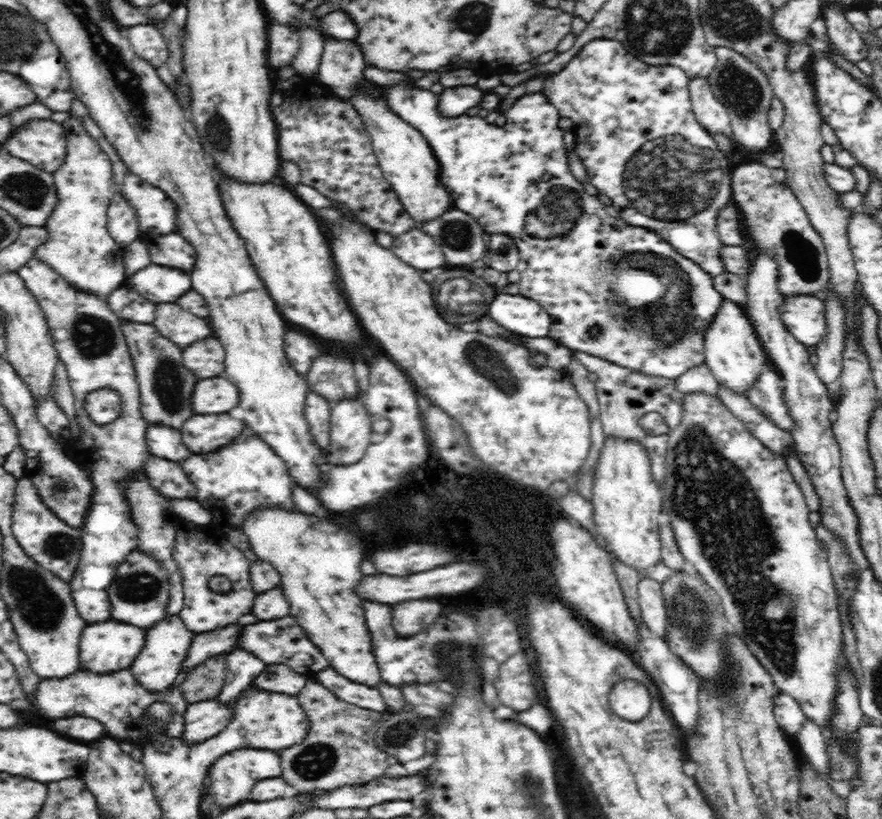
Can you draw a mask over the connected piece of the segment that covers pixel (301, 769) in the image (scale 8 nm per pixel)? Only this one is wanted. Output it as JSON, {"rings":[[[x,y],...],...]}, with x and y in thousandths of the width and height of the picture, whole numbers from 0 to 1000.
{"rings":[[[349,828],[337,847],[349,874],[349,896],[340,908],[317,918],[320,947],[338,967],[376,966],[390,960],[412,960],[431,950],[450,928],[426,908],[425,896],[438,872],[385,855],[361,832]]]}

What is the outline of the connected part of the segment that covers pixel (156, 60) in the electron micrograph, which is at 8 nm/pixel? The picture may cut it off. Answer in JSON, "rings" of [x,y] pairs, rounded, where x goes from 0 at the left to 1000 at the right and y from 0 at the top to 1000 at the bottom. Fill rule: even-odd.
{"rings":[[[172,29],[145,33],[144,49],[152,65],[172,82],[183,82],[190,73],[190,55],[183,37]]]}

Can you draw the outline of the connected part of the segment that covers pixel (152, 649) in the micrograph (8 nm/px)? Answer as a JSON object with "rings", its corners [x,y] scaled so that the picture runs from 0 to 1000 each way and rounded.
{"rings":[[[189,750],[181,759],[167,768],[164,779],[163,791],[152,805],[147,817],[163,840],[170,845],[181,845],[192,840],[200,830],[221,777],[211,767],[202,750]]]}

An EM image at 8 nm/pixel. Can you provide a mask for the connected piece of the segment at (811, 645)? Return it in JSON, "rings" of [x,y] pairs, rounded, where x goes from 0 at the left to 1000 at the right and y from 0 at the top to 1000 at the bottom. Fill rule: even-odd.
{"rings":[[[797,479],[776,481],[776,505],[766,523],[759,526],[756,552],[754,557],[754,581],[747,590],[752,601],[751,621],[753,634],[762,642],[768,667],[777,679],[779,689],[798,707],[807,720],[817,730],[820,747],[827,762],[828,770],[840,779],[842,786],[855,797],[864,813],[874,823],[879,836],[900,851],[906,857],[914,877],[927,885],[927,891],[938,893],[940,879],[944,873],[944,852],[951,841],[951,803],[957,800],[957,778],[948,729],[947,708],[938,683],[938,676],[931,672],[924,647],[918,642],[918,623],[912,612],[909,598],[895,575],[891,563],[874,552],[862,540],[822,496],[814,484],[805,484]]]}

